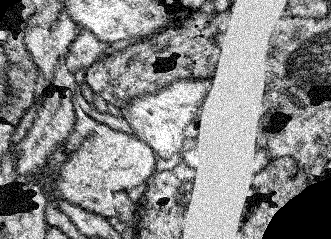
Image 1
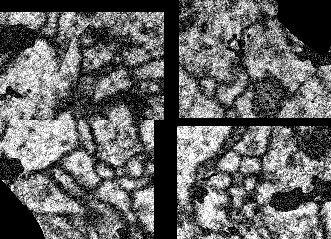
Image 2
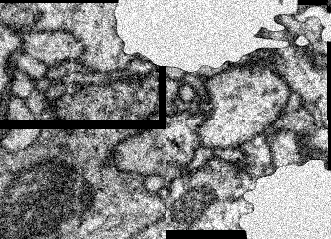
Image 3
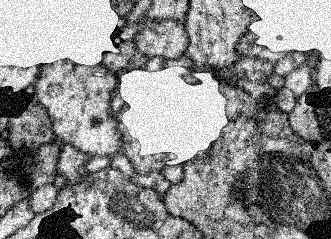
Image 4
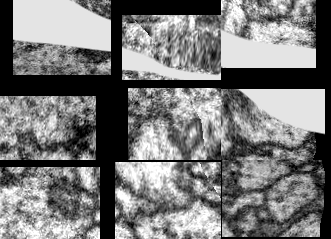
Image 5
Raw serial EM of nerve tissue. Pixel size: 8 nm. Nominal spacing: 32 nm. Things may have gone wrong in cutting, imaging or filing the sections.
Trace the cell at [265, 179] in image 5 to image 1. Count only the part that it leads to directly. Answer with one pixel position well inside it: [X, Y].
[85, 52]

